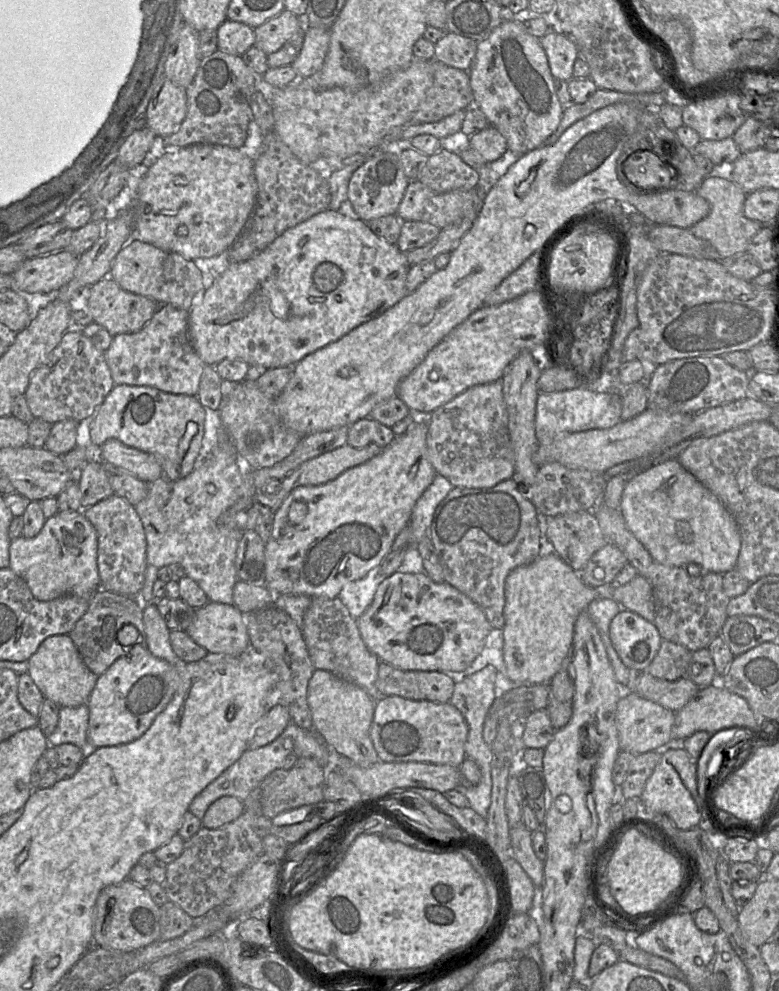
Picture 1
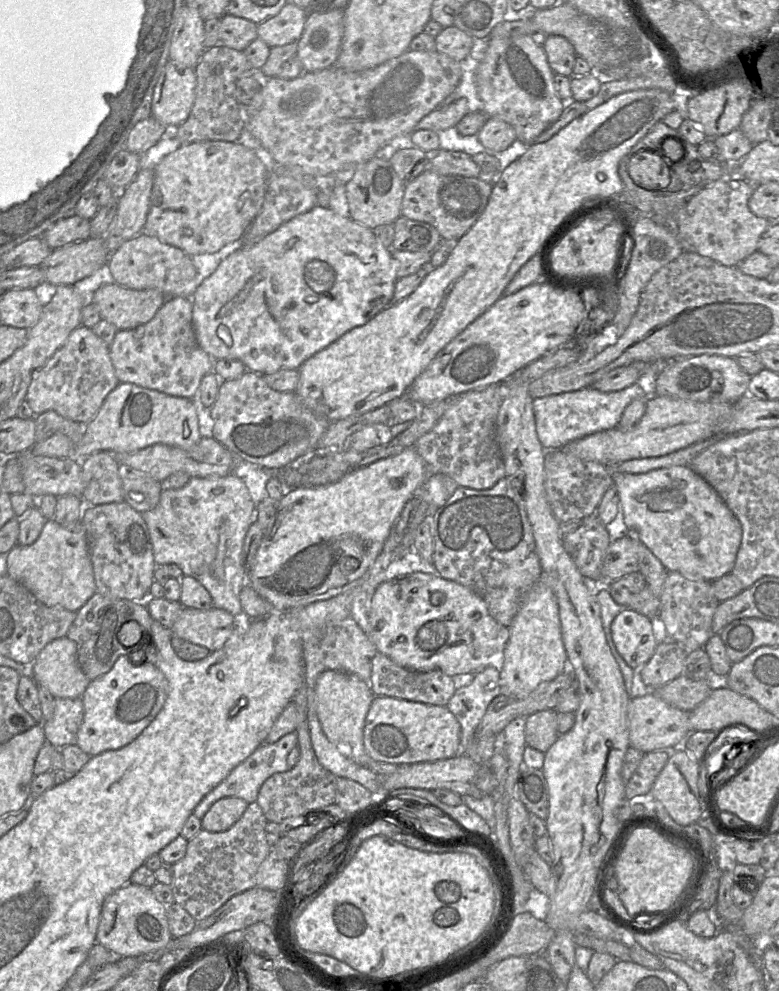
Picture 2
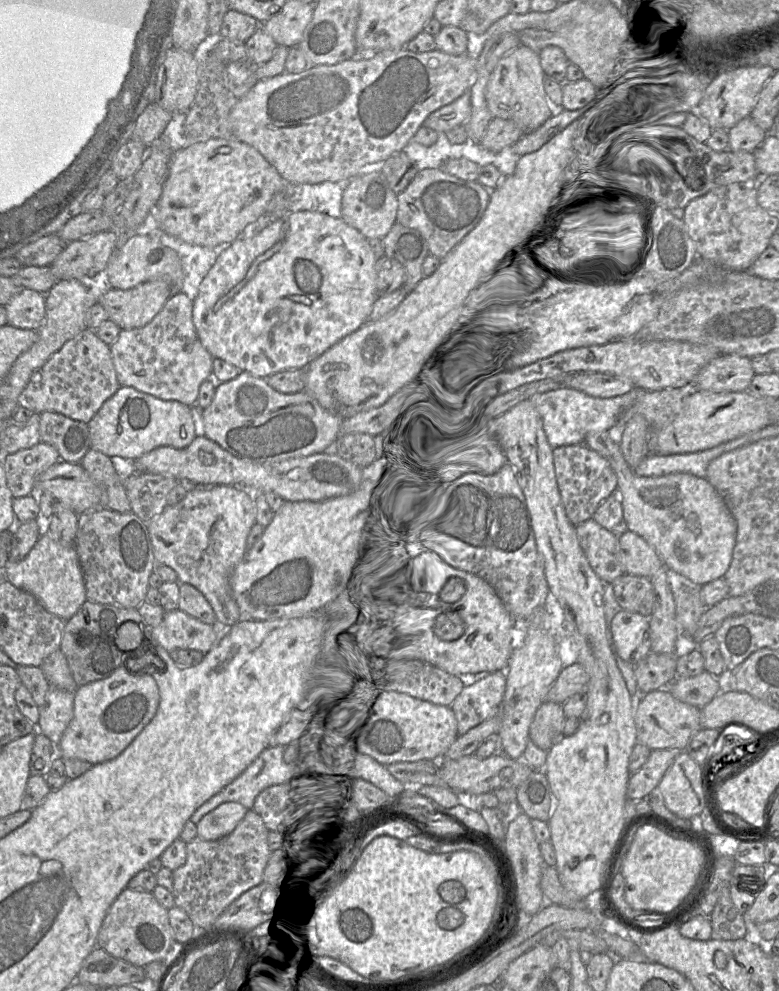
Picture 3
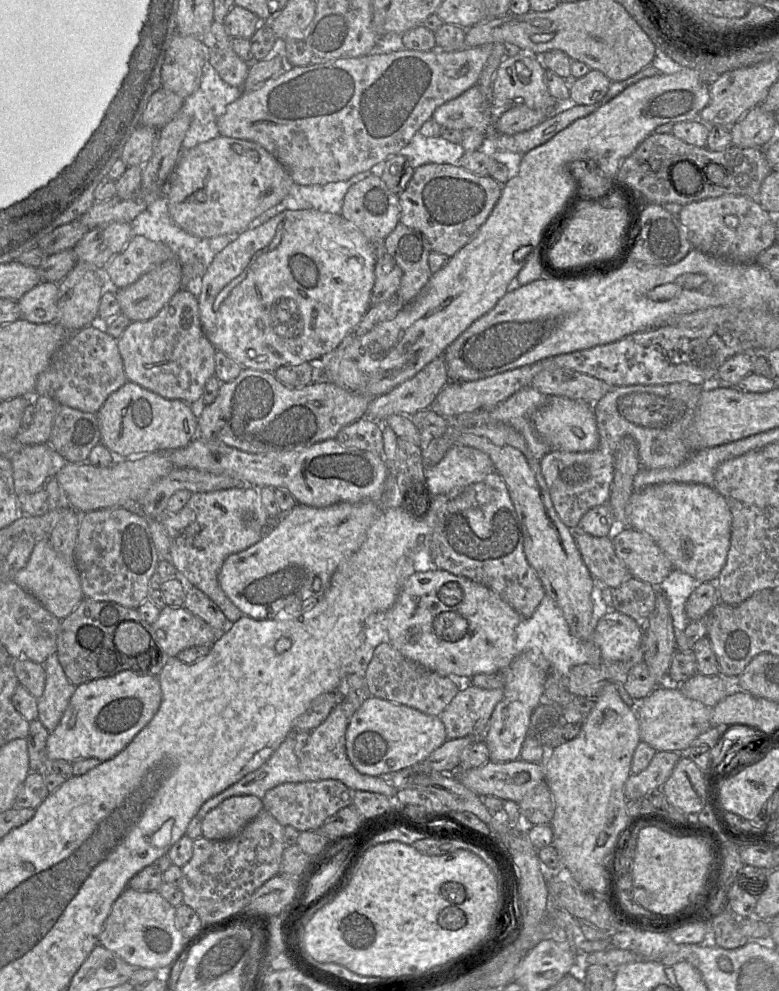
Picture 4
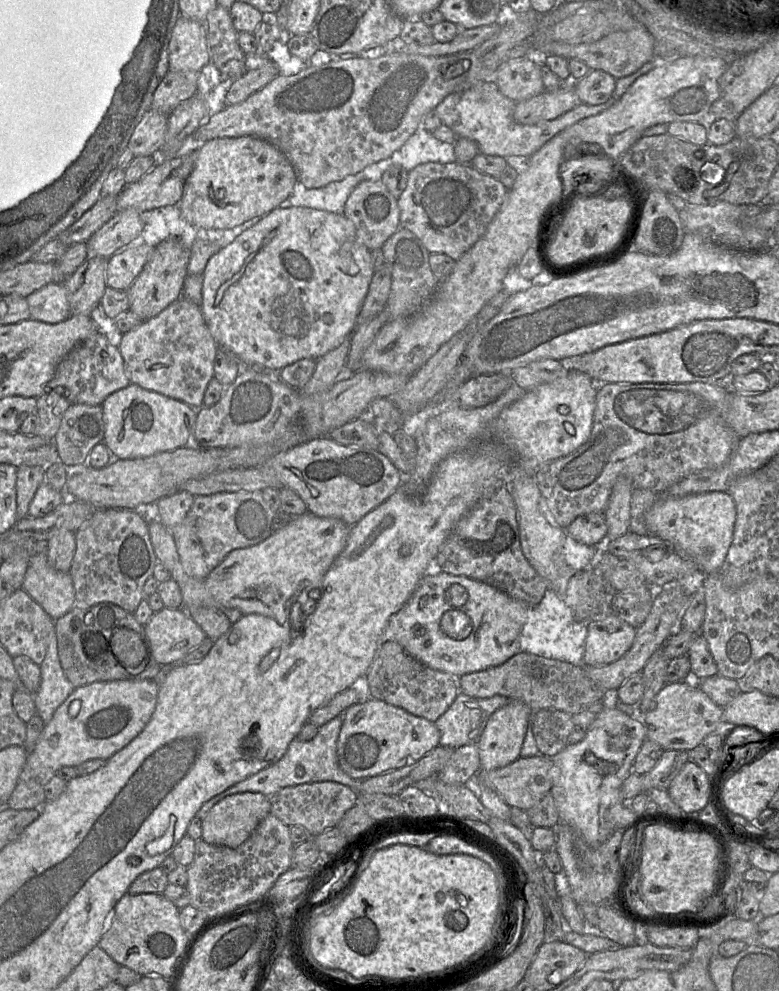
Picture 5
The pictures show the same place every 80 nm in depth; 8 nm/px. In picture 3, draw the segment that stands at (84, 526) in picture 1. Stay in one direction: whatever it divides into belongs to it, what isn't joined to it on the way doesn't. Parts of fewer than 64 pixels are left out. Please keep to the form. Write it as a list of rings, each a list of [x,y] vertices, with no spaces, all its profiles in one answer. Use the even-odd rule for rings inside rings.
[[[44,532],[29,554],[20,561],[8,561],[7,580],[32,594],[50,613],[68,620],[86,601],[82,568],[74,545],[62,545]]]

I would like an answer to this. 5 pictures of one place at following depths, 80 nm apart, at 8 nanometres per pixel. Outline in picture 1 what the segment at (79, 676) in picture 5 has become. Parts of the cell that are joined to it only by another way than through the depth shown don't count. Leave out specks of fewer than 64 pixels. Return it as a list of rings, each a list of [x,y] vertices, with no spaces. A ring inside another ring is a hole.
[[[99,589],[91,598],[87,612],[76,622],[68,634],[75,644],[83,662],[96,676],[102,675],[118,658],[126,656],[134,645],[145,643],[143,622],[144,603],[138,597],[127,597]],[[127,624],[134,625],[139,632],[136,642],[123,646],[117,641],[117,632]]]

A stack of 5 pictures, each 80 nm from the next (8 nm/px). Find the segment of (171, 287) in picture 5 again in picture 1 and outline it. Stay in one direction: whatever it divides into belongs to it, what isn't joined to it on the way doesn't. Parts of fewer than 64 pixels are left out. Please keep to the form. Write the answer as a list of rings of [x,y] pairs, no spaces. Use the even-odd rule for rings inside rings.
[[[102,279],[89,288],[87,307],[93,321],[114,337],[141,330],[157,311],[158,303],[145,296],[125,291],[113,279]]]

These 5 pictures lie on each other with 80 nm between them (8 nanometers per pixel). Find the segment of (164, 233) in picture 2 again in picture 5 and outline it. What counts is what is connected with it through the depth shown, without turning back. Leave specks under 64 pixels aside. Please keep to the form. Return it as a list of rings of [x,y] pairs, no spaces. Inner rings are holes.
[[[254,136],[215,138],[205,142],[195,152],[192,173],[185,182],[179,203],[186,221],[201,229],[232,229],[262,214],[280,207],[298,184],[293,166],[286,156],[273,144]]]

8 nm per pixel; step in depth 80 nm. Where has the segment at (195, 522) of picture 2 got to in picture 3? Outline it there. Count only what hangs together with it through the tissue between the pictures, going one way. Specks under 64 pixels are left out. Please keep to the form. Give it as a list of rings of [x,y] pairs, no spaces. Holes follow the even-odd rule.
[[[232,485],[195,486],[176,505],[145,521],[155,560],[173,568],[178,583],[193,585],[212,606],[217,621],[232,626],[241,620],[241,611],[232,593],[230,578],[247,552],[247,538],[257,523],[256,501]]]

